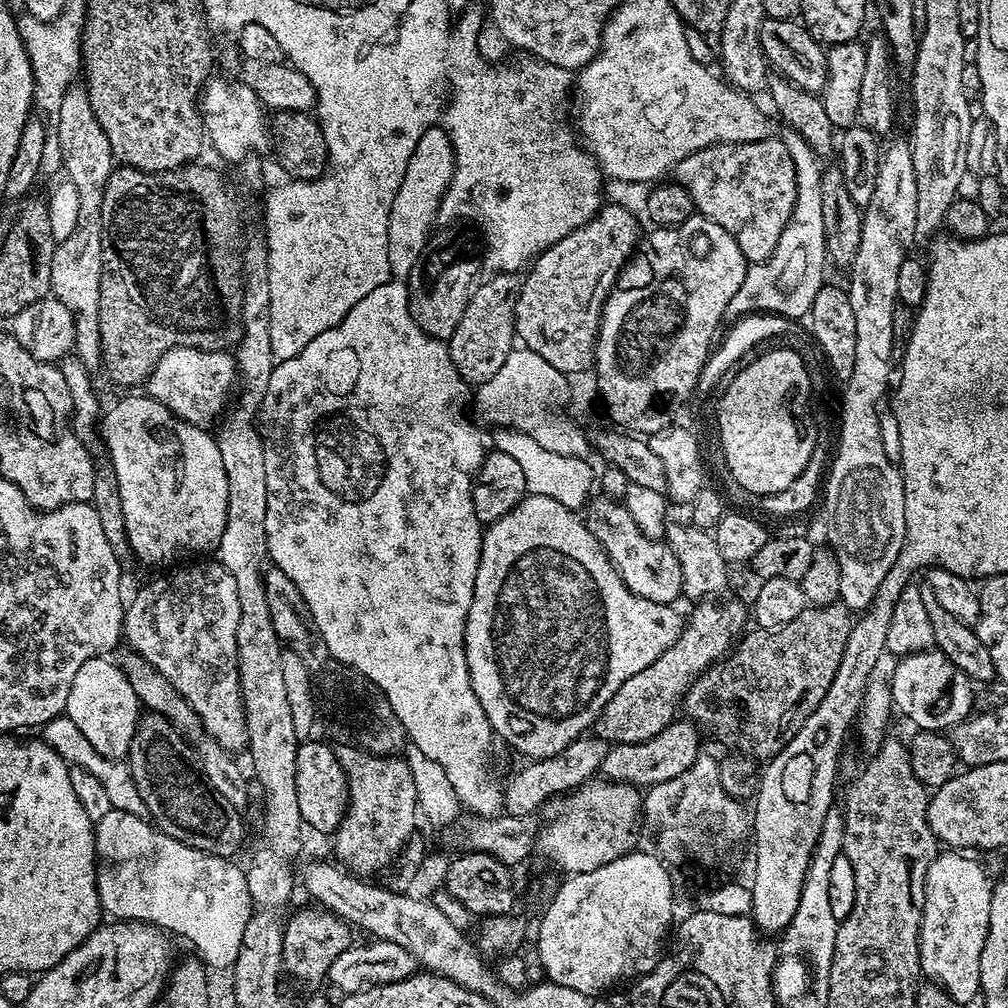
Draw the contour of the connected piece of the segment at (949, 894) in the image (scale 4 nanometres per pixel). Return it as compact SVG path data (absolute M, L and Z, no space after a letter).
M944 850L934 858L934 862L930 862L930 870L926 870L926 898L924 899L924 913L922 914L922 926L920 927L920 971L931 983L940 985L946 990L946 994L950 994L950 998L954 998L962 1006L968 1006L972 999L981 995L980 975L978 974L978 958L984 949L986 942L986 934L990 926L990 902L992 901L992 885L993 881L988 880L988 876L984 873L984 868L976 860L971 860L971 855L965 854L960 850Z

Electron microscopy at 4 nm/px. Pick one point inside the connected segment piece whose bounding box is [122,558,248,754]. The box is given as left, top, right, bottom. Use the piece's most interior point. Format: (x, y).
(185, 625)

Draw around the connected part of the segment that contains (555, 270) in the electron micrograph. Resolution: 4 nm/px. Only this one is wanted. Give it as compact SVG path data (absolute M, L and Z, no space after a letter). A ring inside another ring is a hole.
M605 203L588 223L571 232L558 243L551 244L536 257L527 269L524 285L518 294L515 313L515 335L525 348L534 350L554 366L554 370L565 374L584 372L593 367L596 359L596 335L600 329L600 319L608 295L616 287L616 279L625 264L632 259L642 240L640 224L628 208L620 204Z

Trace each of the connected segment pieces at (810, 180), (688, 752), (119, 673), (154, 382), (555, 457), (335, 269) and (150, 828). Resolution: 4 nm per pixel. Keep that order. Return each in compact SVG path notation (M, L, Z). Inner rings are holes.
M791 130L785 131L782 142L788 151L788 157L794 170L794 210L782 230L782 238L778 238L780 248L804 248L804 268L800 272L776 272L772 268L772 259L766 258L761 264L749 264L748 273L738 286L738 294L730 298L730 306L726 306L726 317L741 318L749 313L772 313L777 318L789 316L796 320L799 316L807 317L814 306L814 294L826 283L824 264L829 259L827 246L830 240L830 220L824 213L826 207L822 196L822 162L816 152L802 138L802 134Z
M677 718L646 742L611 745L604 755L601 775L605 779L635 784L640 788L669 781L679 774L688 773L690 766L699 759L702 752L699 734L701 735L699 727L693 721Z
M96 657L82 664L70 688L65 715L100 754L109 760L122 760L133 740L140 703L127 674L115 661L110 661L107 657Z
M175 348L158 358L146 381L146 392L187 424L212 426L229 407L237 380L236 362L231 351L203 352L197 348Z
M495 429L494 436L490 438L494 442L495 451L506 453L510 458L518 461L518 466L525 475L527 493L532 496L552 497L555 501L562 502L572 511L583 509L590 498L592 486L596 480L596 472L592 470L586 458L572 458L570 455L543 449L542 446L530 438L529 435L515 432L512 429Z
M326 174L319 180L302 180L299 178L289 179L289 184L284 184L281 188L276 188L268 196L268 201L264 204L264 228L268 233L262 236L265 244L268 245L268 273L270 274L270 350L273 361L279 362L286 358L294 358L318 334L338 326L346 314L370 290L378 290L392 276L392 267L388 257L388 223L390 222L390 206L394 202L394 194L398 194L402 188L372 188L372 180L331 180Z
M117 808L108 812L106 818L95 821L94 827L96 889L101 909L107 915L109 912L112 915L109 917L117 921L139 920L141 924L152 924L173 937L181 936L186 943L192 944L196 951L193 953L203 960L209 969L231 969L236 963L236 950L246 930L246 922L254 911L245 869L241 865L239 868L235 859L194 850L194 846L186 846L180 840L166 835L145 817L126 814Z

